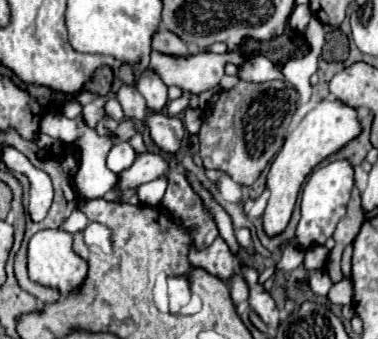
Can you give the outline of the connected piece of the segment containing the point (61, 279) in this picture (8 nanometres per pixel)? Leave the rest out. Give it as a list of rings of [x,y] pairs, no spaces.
[[[46,229],[46,231],[38,231],[30,243],[28,243],[28,275],[32,281],[58,289],[60,295],[68,295],[74,289],[78,289],[78,285],[82,285],[82,281],[86,281],[86,273],[88,273],[88,265],[82,257],[78,257],[72,249],[72,235],[62,231],[62,229]]]

